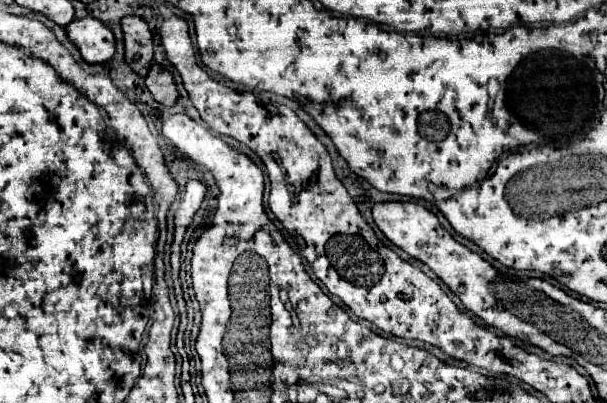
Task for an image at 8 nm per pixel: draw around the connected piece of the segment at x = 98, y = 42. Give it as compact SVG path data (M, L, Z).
M83 18L73 20L65 26L69 40L79 48L83 60L87 64L105 64L115 54L115 38L113 32L99 22L97 18Z

